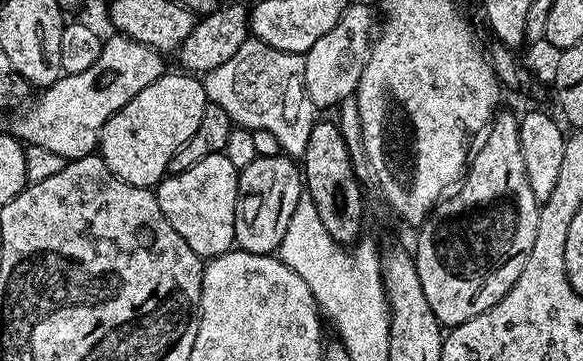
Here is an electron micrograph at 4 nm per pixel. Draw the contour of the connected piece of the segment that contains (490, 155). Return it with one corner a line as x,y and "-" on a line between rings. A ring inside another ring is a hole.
500,111
482,140
479,153
470,157
458,187
418,225
419,237
413,247
421,290
425,290
433,314
444,326
469,322
469,318
477,318
477,314
501,302
517,282
529,250
533,250
533,238
537,238
541,201
533,198
529,174
525,174
519,116

